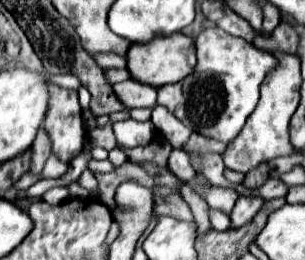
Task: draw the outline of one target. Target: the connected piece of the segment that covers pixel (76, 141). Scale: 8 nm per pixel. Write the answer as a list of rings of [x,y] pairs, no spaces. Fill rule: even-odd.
[[[52,86],[50,92],[52,92],[52,100],[50,100],[50,110],[46,114],[44,130],[50,136],[52,154],[56,154],[60,162],[70,164],[84,150],[84,142],[86,142],[86,128],[82,122],[82,108],[78,104],[78,92],[72,92],[60,86]]]

